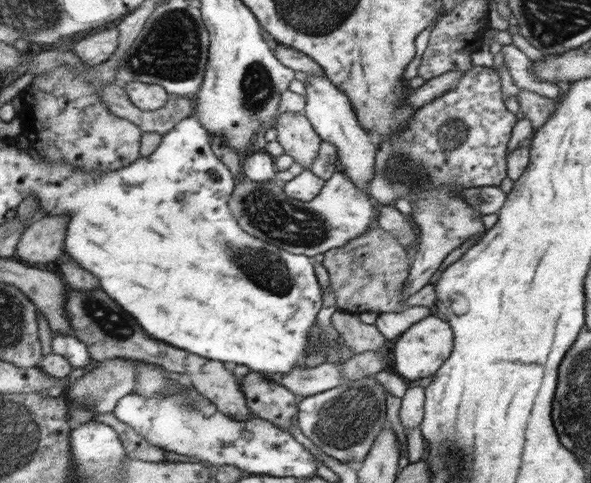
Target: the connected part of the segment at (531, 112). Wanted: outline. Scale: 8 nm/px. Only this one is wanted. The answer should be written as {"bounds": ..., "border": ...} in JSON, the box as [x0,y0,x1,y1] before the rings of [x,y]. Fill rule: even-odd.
{"bounds":[516,90,557,149],"border":[[[520,90],[516,95],[519,111],[522,118],[528,119],[532,126],[531,137],[520,142],[520,146],[526,146],[529,149],[529,143],[532,141],[534,132],[544,125],[546,118],[554,111],[557,106],[557,99],[542,97],[537,93]]]}

